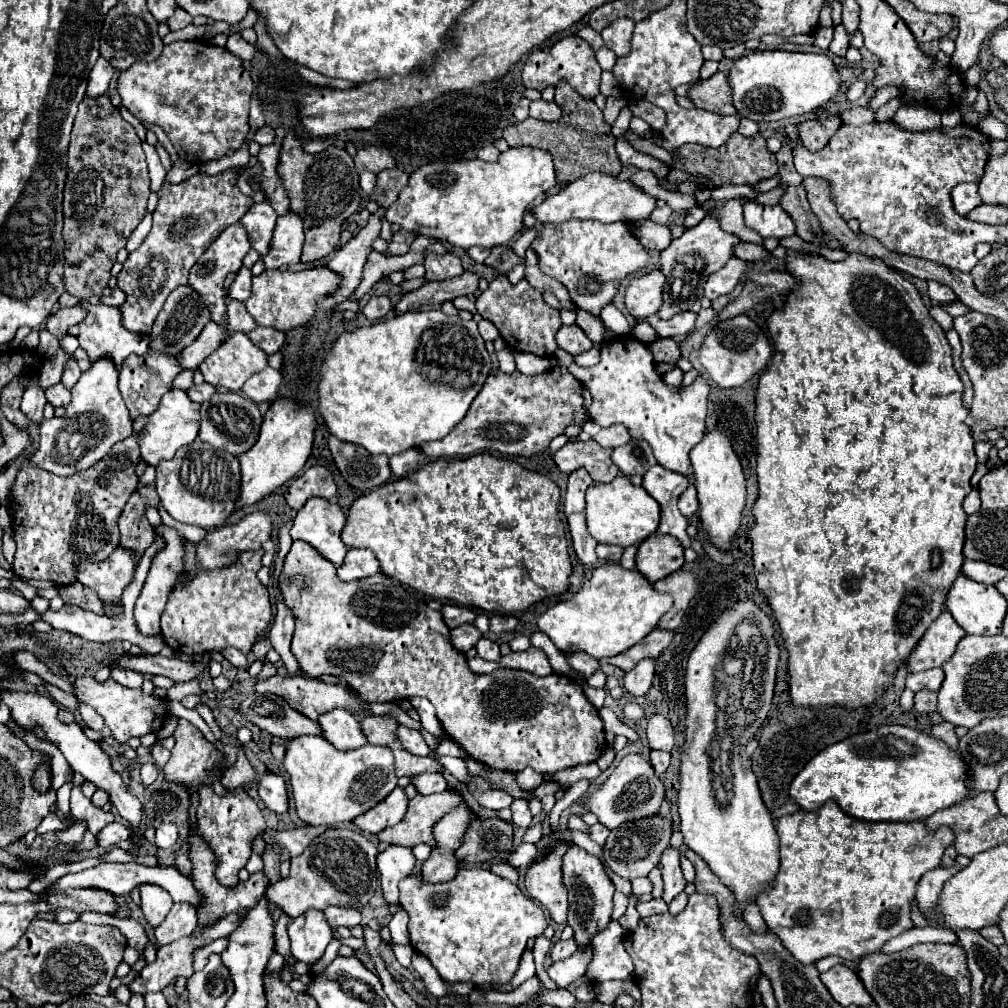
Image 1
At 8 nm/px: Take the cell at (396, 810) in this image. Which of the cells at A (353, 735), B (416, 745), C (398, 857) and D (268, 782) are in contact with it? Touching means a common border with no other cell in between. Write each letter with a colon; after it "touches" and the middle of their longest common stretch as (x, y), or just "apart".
A: apart
B: apart
C: apart
D: apart

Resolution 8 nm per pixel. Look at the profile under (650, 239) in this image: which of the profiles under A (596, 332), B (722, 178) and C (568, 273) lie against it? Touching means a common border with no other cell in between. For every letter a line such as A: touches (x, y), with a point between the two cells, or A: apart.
A: apart
B: apart
C: touches (639, 239)

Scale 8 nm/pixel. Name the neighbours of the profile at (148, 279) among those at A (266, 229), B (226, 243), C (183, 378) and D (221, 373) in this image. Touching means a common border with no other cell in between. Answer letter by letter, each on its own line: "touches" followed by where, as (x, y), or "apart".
A: touches (245, 212)
B: touches (207, 248)
C: apart
D: apart

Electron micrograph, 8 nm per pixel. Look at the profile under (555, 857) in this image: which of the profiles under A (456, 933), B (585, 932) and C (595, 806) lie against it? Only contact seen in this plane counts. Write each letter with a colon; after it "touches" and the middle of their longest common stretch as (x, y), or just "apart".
A: touches (536, 901)
B: touches (564, 885)
C: apart

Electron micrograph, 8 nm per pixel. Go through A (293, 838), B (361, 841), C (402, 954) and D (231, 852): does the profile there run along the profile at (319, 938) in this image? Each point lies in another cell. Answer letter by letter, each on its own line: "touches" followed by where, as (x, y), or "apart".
A: apart
B: touches (307, 910)
C: apart
D: apart

